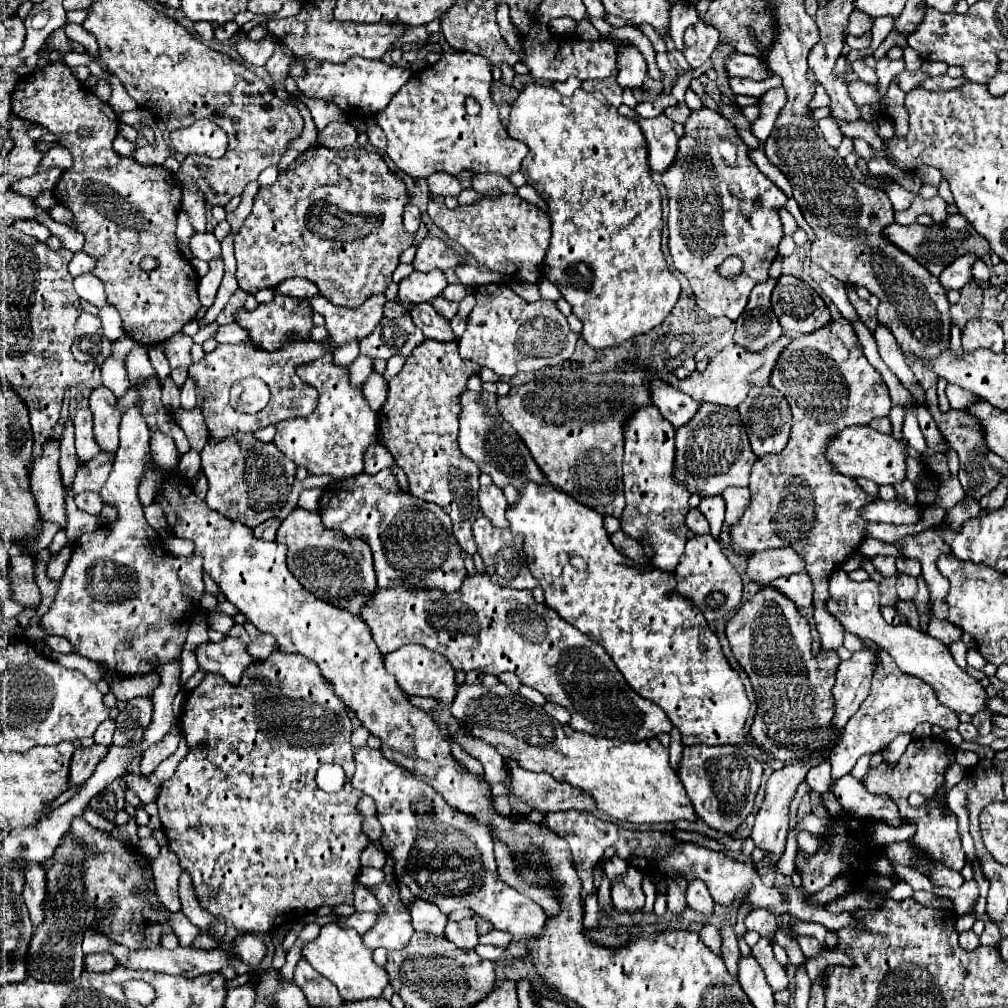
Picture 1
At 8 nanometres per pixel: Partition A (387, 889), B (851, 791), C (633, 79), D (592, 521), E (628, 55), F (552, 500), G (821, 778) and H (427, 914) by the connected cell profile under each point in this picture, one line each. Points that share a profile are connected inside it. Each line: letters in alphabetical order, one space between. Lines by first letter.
A
B
C E
D F
G
H

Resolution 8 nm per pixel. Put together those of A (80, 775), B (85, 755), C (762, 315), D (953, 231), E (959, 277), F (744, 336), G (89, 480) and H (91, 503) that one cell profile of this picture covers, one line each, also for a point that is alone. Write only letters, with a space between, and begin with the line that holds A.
A B
C F
D
E
G
H

